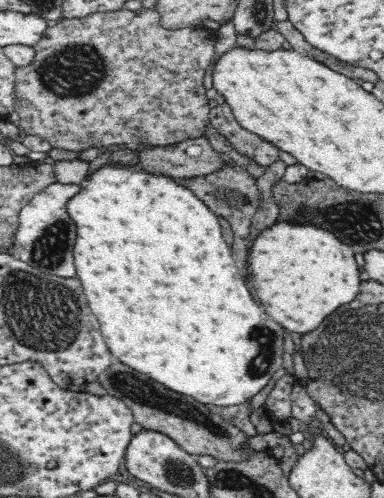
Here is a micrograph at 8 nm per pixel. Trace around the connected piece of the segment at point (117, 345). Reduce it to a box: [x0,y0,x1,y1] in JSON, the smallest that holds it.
[67,164,283,406]

